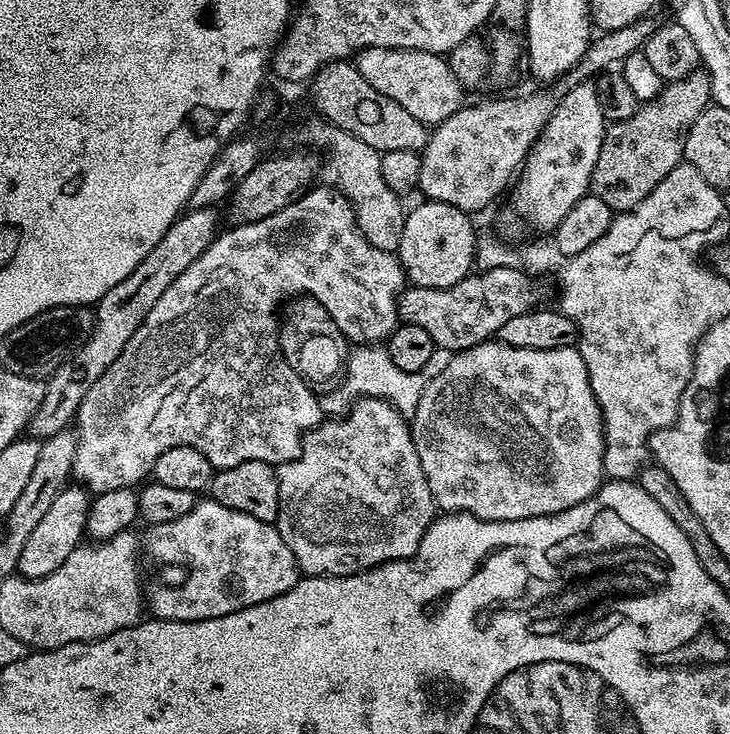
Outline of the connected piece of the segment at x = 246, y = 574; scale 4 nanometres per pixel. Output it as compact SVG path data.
M211 498L197 499L196 505L186 514L182 514L182 518L151 525L147 531L147 555L149 552L160 564L177 564L188 571L184 576L184 584L177 588L156 588L147 593L147 607L157 620L198 622L206 618L222 618L246 606L258 606L258 602L266 602L270 598L278 598L278 594L286 594L286 590L295 586L302 576L296 566L294 554L290 554L290 546L282 542L282 534L276 529L275 523L258 522L258 518L250 518L250 514L230 510L230 506L222 506Z

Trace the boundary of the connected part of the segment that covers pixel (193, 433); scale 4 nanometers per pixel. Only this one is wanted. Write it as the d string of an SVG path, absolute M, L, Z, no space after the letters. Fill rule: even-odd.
M331 186L319 187L305 191L282 210L270 214L270 218L262 218L249 224L237 224L229 227L229 232L221 231L209 248L197 260L190 262L190 266L186 266L186 270L182 270L182 274L178 274L178 278L174 278L170 286L166 286L166 294L162 294L162 298L154 302L154 310L150 310L142 326L134 330L134 338L126 342L122 354L118 354L118 358L114 358L114 362L104 371L102 378L98 378L98 382L94 382L90 390L86 390L86 398L82 398L74 421L76 453L72 476L80 479L81 481L77 481L89 493L99 494L106 490L136 488L152 476L152 467L156 465L158 458L162 458L162 454L166 454L166 450L174 446L190 446L198 450L204 455L206 462L210 462L216 470L242 466L242 462L266 462L279 466L298 458L300 447L304 445L304 435L321 423L322 413L320 400L312 393L315 391L290 368L280 349L281 325L278 323L278 316L276 320L276 307L284 299L287 301L289 298L312 297L317 300L337 323L341 334L353 345L375 345L377 342L387 341L388 335L396 329L398 323L396 301L406 287L404 269L393 253L378 250L378 246L370 246L370 242L366 242L364 233L356 225L352 203L341 192Z

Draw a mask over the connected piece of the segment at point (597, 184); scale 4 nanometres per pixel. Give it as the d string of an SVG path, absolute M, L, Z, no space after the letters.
M697 70L686 78L665 83L661 92L652 100L643 101L630 118L609 123L604 130L602 150L598 150L598 162L594 162L591 195L602 198L616 214L638 206L674 166L682 163L690 126L694 126L711 100L708 73Z

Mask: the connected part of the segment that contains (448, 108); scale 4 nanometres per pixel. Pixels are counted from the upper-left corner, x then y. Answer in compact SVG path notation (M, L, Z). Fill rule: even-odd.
M368 47L356 54L354 63L362 78L380 94L398 102L425 126L435 126L463 107L465 89L453 74L451 63L439 53L405 48Z

